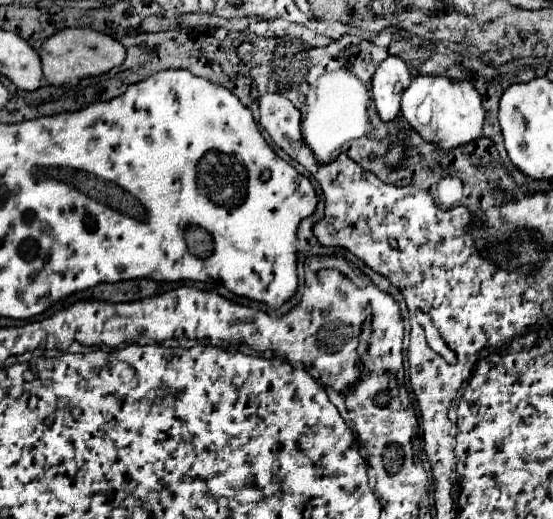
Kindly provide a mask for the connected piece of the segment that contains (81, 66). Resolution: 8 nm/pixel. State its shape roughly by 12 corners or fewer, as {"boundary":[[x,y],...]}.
{"boundary":[[64,28],[42,42],[46,82],[76,84],[124,62],[112,36]]}

